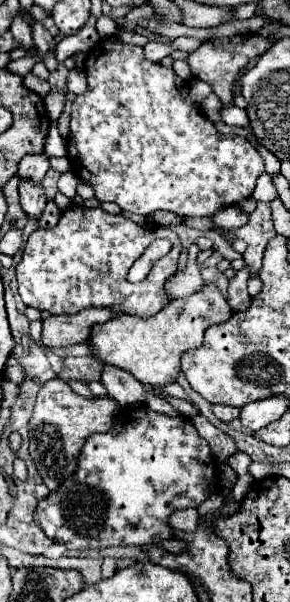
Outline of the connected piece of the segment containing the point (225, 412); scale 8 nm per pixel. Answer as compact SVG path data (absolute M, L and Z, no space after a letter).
M214 404L214 406L212 406L212 412L214 412L214 416L216 416L218 420L222 420L222 422L230 422L230 420L238 418L238 414L240 414L238 408L234 408L234 406L222 406L222 404Z

